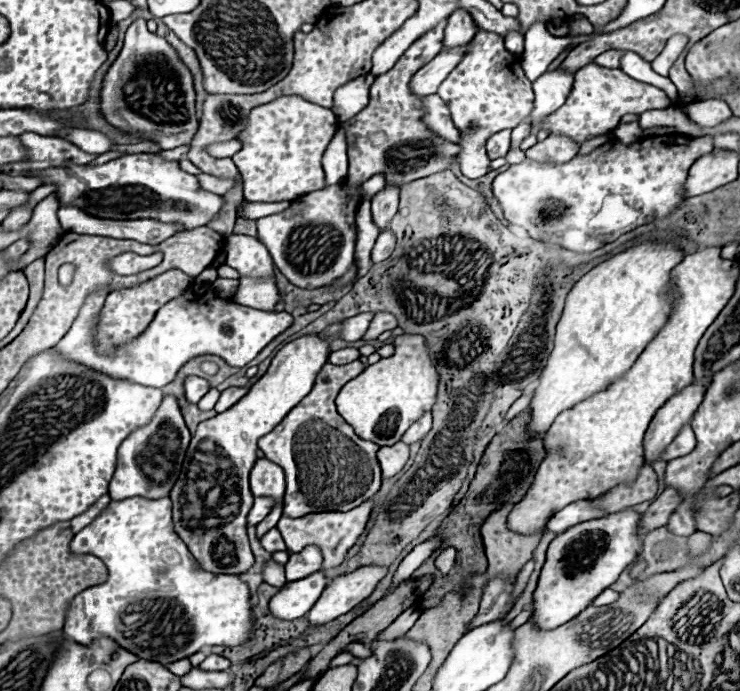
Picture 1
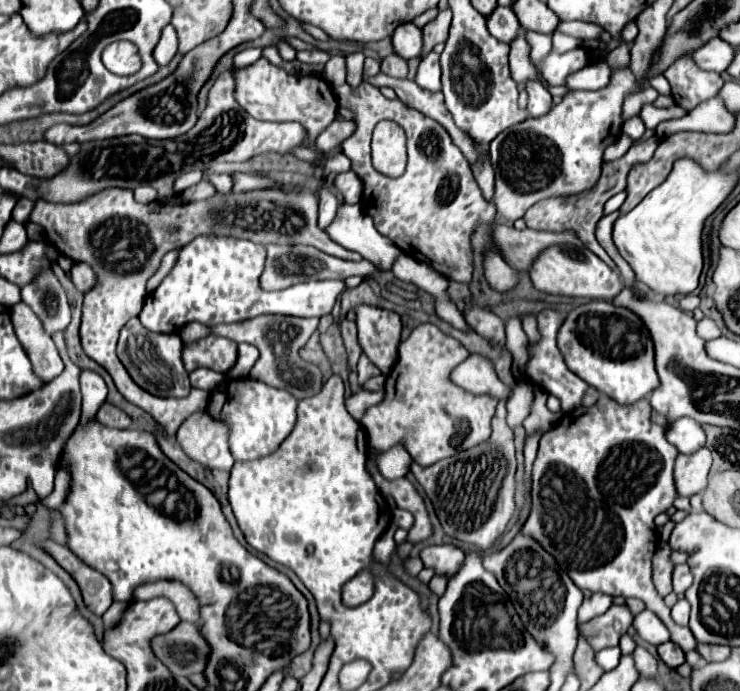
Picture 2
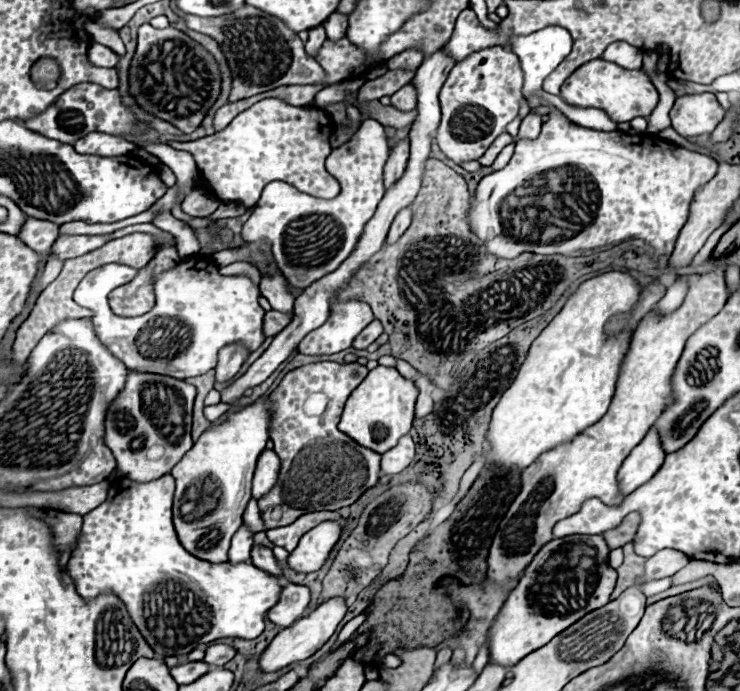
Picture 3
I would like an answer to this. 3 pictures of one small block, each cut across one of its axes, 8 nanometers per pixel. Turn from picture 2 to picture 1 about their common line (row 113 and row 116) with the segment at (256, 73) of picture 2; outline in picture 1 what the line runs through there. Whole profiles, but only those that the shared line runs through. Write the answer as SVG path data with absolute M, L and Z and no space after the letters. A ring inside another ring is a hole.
M282 96L276 102L252 108L246 128L238 134L242 148L232 156L244 178L248 202L284 202L326 188L322 154L338 130L332 110L306 104L300 96Z

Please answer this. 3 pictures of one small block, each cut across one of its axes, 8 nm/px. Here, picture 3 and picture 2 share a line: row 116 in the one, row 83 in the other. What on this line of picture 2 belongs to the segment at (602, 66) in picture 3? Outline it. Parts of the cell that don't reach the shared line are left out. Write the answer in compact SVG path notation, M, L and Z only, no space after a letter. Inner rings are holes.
M630 68L612 72L610 84L596 92L572 90L546 116L526 118L522 124L500 132L488 146L490 164L496 174L494 204L498 218L514 222L524 212L550 196L574 196L590 190L602 170L604 148L614 144L622 126L622 102L630 92L638 92Z

